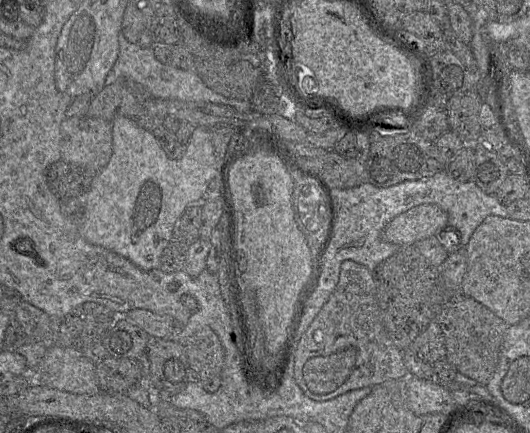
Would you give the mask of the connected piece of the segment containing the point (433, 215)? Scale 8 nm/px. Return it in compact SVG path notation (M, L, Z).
M422 204L395 217L382 231L383 240L413 246L448 226L448 215L435 204Z

